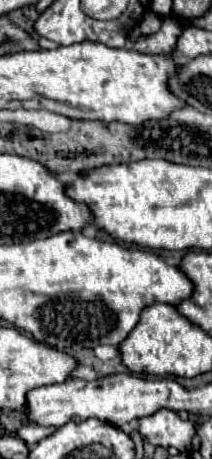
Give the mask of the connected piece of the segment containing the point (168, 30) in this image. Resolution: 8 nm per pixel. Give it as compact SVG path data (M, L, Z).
M165 19L161 29L151 35L151 37L143 37L135 43L135 49L141 53L151 53L151 55L159 55L159 53L171 53L177 49L177 39L181 37L181 25Z

